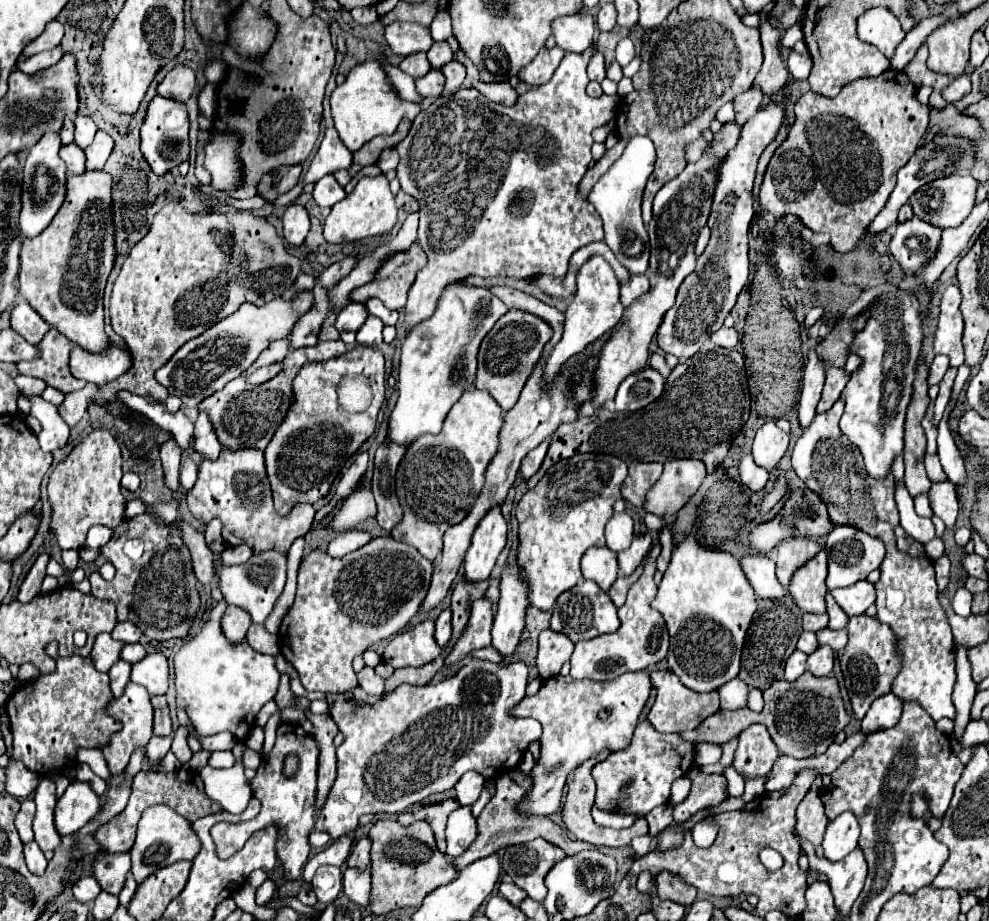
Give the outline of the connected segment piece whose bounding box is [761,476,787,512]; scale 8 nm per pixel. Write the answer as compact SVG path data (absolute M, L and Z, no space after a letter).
M779 476L779 480L777 480L777 484L775 484L775 488L763 498L763 504L761 504L761 512L769 512L785 494L787 494L787 480L783 478L783 476Z

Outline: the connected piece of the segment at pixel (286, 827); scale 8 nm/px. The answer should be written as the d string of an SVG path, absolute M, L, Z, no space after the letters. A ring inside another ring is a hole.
M281 724L277 728L277 742L275 742L273 750L263 758L255 778L251 780L253 794L261 802L261 812L249 822L239 822L239 824L219 822L211 828L211 836L217 846L217 856L225 860L231 854L239 852L253 832L275 826L277 828L277 856L281 858L281 862L285 866L285 876L287 876L287 884L279 886L279 890L277 890L279 896L295 896L299 892L299 874L301 874L301 868L307 862L307 856L311 850L309 834L313 832L313 824L315 824L317 762L319 762L319 746L317 746L315 738L311 734L307 734L301 726ZM289 752L295 752L301 758L301 766L293 778L283 776L283 758Z

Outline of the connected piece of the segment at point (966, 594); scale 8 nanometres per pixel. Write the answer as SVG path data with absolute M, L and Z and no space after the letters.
M957 586L953 594L953 610L963 618L971 616L971 600L973 600L973 594L965 586Z

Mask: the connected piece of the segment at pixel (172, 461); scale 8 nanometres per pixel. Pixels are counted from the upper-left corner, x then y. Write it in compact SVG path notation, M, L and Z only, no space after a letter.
M169 434L169 440L161 446L161 462L165 470L165 484L173 490L179 488L179 466L181 466L181 448L175 442L175 436Z

